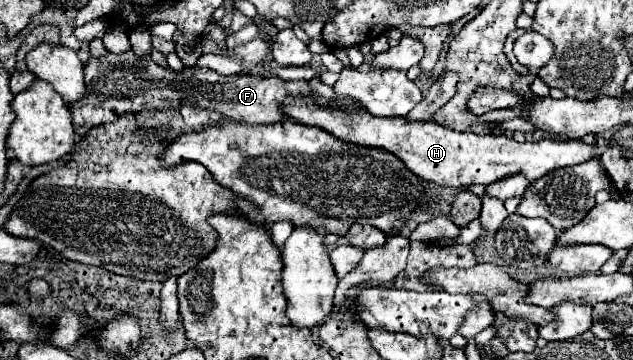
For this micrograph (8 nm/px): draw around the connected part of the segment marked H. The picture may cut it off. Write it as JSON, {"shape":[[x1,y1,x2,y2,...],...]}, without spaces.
{"shape":[[288,95,282,103,282,113,294,119,296,123,324,129,346,143,384,149,402,159,404,165,420,179,454,189,472,183,490,185,494,181,504,179,506,175,516,173,522,173,530,181,536,181,558,167,578,165,582,161,594,159,596,153,594,145,586,145,582,141,542,139,536,143,518,143,504,135,476,135,470,131,458,133,454,129,438,125,436,121,408,121,406,117,374,117,362,103,350,97,340,97,338,101,322,101,320,97,316,99]]}

